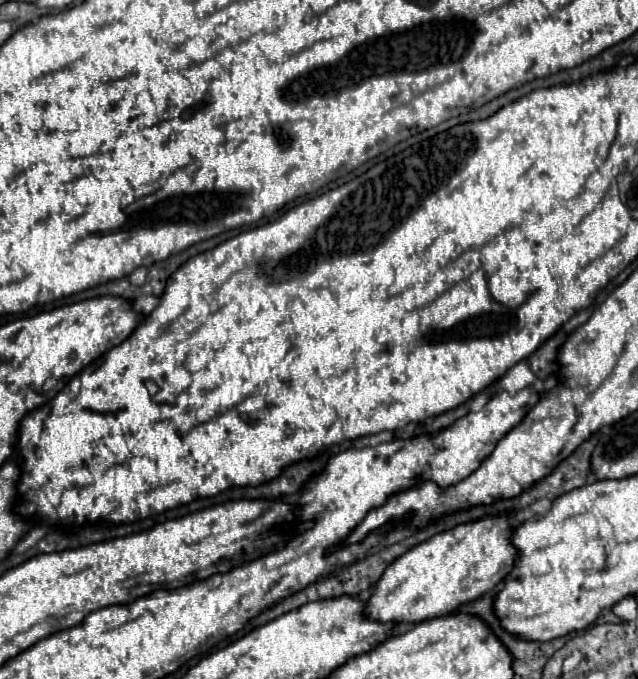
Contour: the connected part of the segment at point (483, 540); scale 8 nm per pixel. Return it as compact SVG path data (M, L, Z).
M497 516L497 518L483 518L479 522L461 524L453 530L441 532L433 536L431 540L425 540L405 552L401 558L397 558L383 576L373 586L369 598L365 600L367 606L367 618L375 622L393 622L393 624L419 624L425 620L445 618L451 612L455 612L459 606L473 602L481 598L485 592L497 588L505 574L513 568L515 560L515 548L509 542L511 528L509 528L509 516Z

